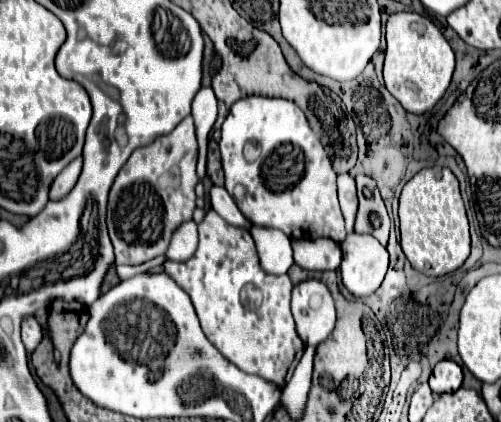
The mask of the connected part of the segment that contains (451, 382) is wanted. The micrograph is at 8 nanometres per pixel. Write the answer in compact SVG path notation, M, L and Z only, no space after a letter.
M440 361L430 375L430 389L434 393L452 393L462 385L462 369L454 361Z

